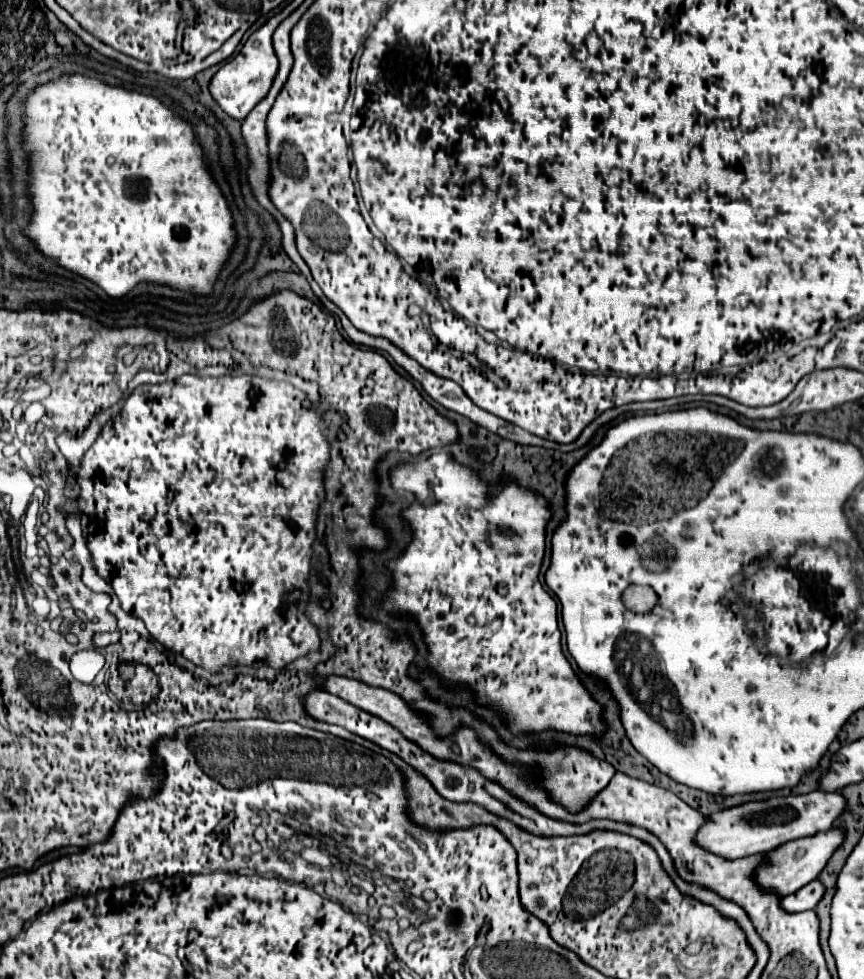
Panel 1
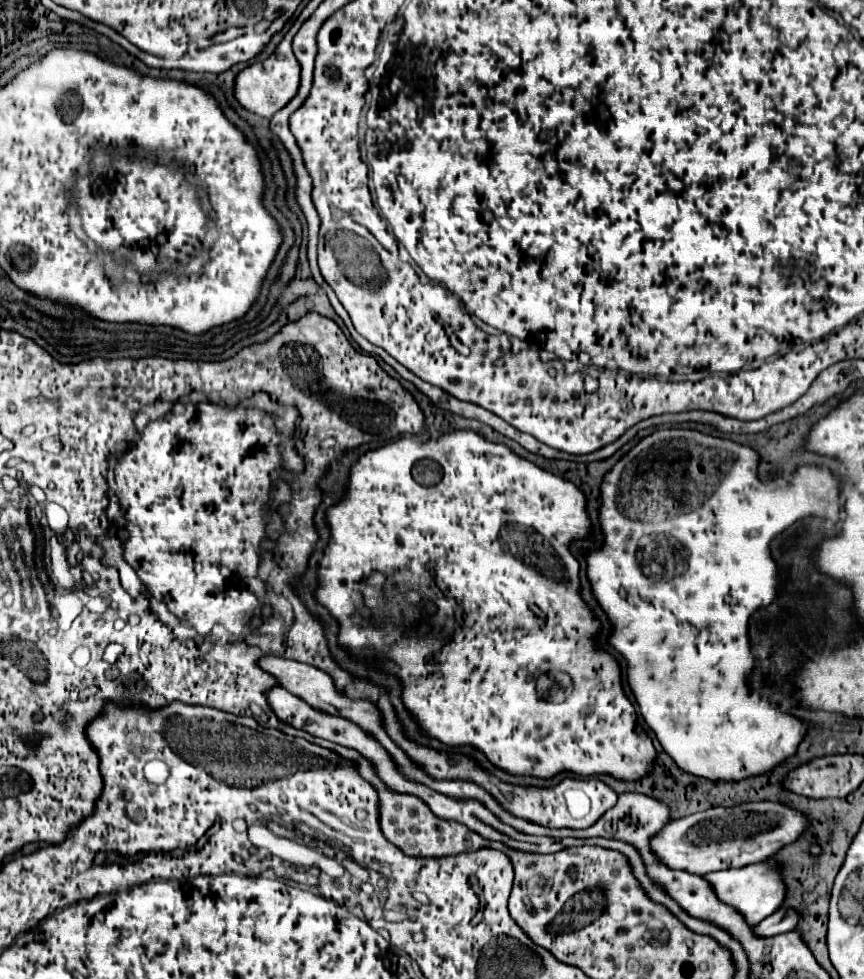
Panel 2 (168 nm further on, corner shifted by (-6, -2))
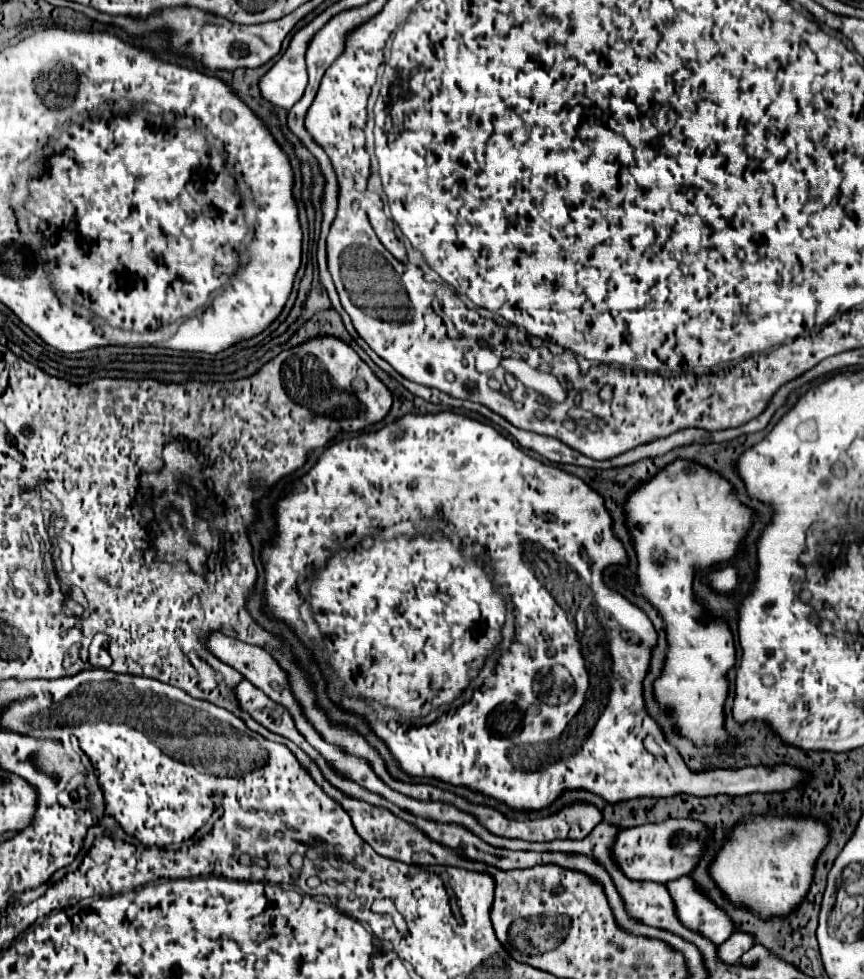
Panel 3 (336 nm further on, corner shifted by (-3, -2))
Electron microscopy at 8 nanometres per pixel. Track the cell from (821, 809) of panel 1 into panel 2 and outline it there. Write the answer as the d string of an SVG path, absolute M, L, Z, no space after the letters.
M762 800L732 808L718 806L672 820L658 836L652 838L652 850L674 870L708 874L772 858L780 848L784 848L784 844L792 844L792 840L796 840L804 828L808 828L808 820L804 820L796 808L788 808L782 802Z

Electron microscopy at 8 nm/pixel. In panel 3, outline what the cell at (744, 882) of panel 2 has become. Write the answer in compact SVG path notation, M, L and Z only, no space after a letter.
M689 876L665 882L665 888L669 888L669 894L673 896L677 918L689 930L699 932L717 946L723 944L735 932L735 926L729 916L719 910L705 894L701 894L693 886L693 880Z

